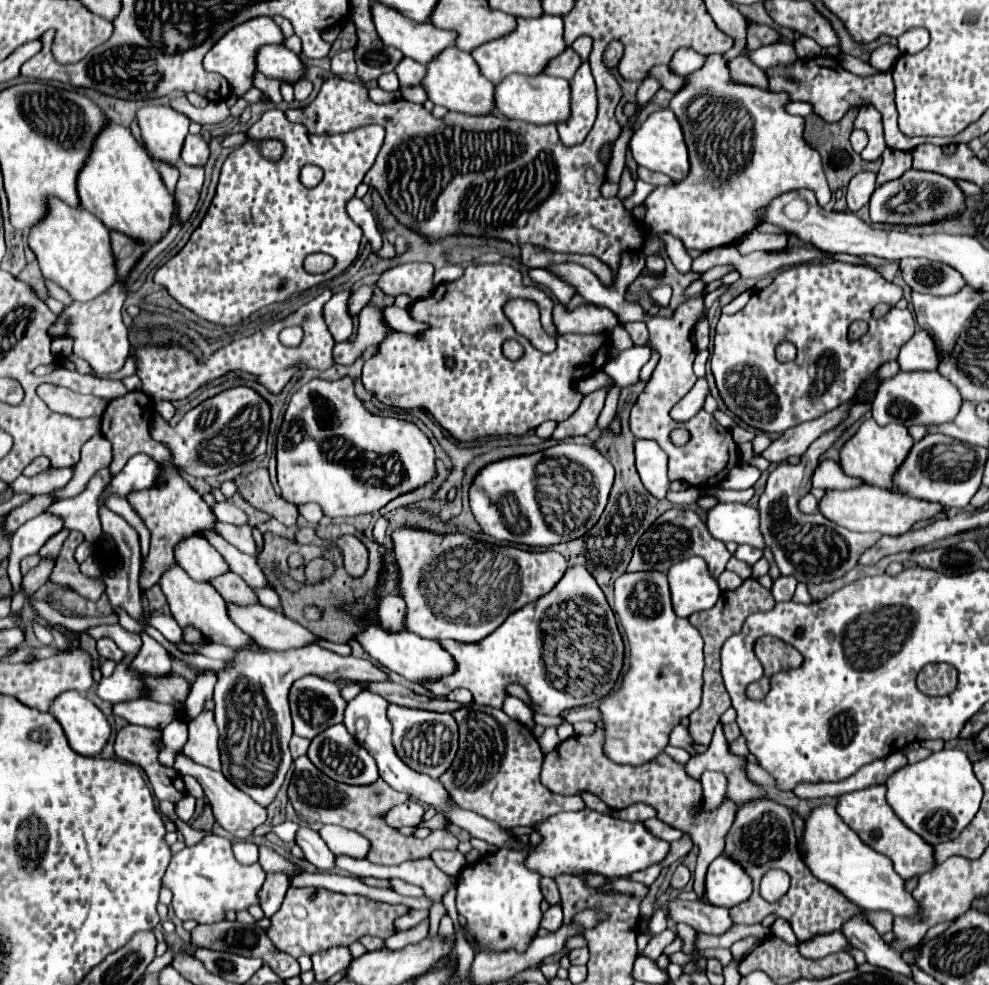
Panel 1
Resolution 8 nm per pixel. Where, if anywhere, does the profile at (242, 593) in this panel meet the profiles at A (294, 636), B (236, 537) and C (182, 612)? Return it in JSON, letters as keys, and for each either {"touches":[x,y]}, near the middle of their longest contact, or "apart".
{"A":{"touches":[241,604]},"B":"apart","C":{"touches":[217,591]}}

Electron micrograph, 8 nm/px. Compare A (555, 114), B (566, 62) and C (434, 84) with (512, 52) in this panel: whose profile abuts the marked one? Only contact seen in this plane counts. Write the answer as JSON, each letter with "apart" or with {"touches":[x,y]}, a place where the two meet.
{"A":{"touches":[519,74]},"B":{"touches":[553,59]},"C":{"touches":[480,70]}}

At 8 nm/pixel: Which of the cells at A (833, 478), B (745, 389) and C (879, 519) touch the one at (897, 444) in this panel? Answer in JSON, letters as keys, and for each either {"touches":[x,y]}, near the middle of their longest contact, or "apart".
{"A":{"touches":[849,475]},"B":"apart","C":{"touches":[881,487]}}

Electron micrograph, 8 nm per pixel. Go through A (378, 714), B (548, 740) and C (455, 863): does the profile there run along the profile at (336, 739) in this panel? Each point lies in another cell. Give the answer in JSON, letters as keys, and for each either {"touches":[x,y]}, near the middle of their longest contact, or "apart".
{"A":{"touches":[362,747]},"B":"apart","C":"apart"}

